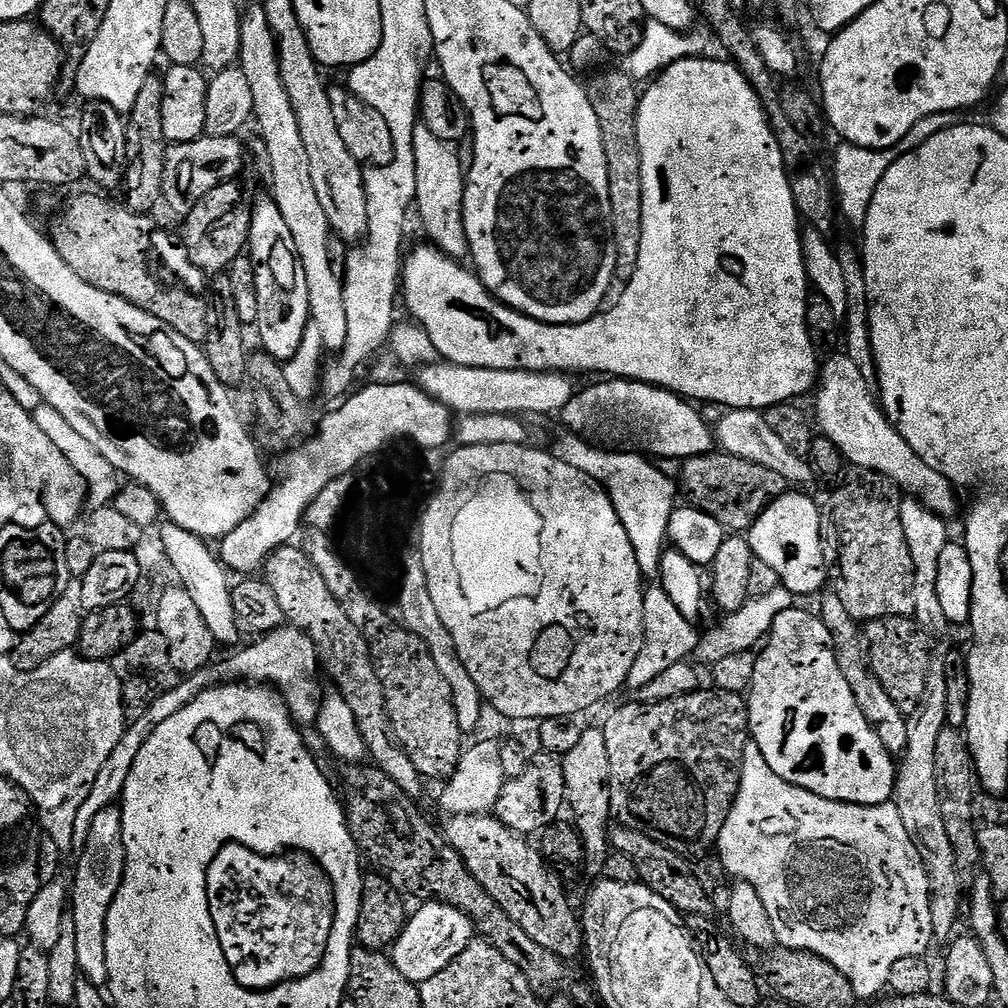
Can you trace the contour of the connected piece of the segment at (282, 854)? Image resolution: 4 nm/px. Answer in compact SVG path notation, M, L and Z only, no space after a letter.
M220 840L216 852L208 856L208 864L204 864L202 906L208 932L216 940L216 948L220 948L224 972L228 972L232 988L240 988L240 994L246 998L301 985L308 976L316 976L324 968L324 960L328 960L336 916L340 916L336 879L316 852L296 848L296 844L280 844L280 848L268 852L268 848L252 848L244 840Z

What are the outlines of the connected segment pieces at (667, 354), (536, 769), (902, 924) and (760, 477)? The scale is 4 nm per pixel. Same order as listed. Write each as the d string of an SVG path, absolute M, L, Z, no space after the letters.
M689 58L680 60L676 64L671 64L665 72L661 72L647 85L648 89L643 89L640 97L640 109L638 110L638 150L642 158L642 250L638 250L638 270L634 270L634 278L630 278L630 282L624 287L624 293L615 297L612 309L601 311L592 319L582 322L581 324L543 324L540 320L535 320L529 316L524 316L521 312L516 312L512 308L508 308L505 304L501 304L488 293L486 286L480 281L480 277L475 271L463 268L463 263L457 262L453 257L444 255L439 248L435 246L427 246L428 248L416 248L412 253L405 255L402 260L402 300L408 303L408 312L413 321L417 325L423 327L424 332L430 338L430 342L435 346L437 353L447 363L465 364L471 368L493 368L494 370L522 370L523 372L562 372L565 374L577 374L576 372L604 372L608 378L623 378L625 380L634 380L642 384L654 384L658 388L665 388L668 392L674 392L678 396L684 397L689 402L701 402L705 400L708 404L721 404L721 409L731 410L733 408L754 408L763 410L774 406L775 404L783 404L785 402L795 401L796 396L804 396L813 391L818 384L818 360L816 364L816 356L818 350L810 342L810 334L808 333L808 323L806 322L806 306L810 295L810 285L808 275L806 274L806 266L802 258L802 221L800 214L796 210L794 202L794 194L790 194L790 182L786 174L786 166L782 162L782 150L776 141L776 134L772 130L772 124L768 120L767 114L764 113L764 104L760 101L760 96L750 86L750 82L744 77L744 73L740 71L735 63L724 60L704 60L708 58Z
M533 755L526 770L518 778L508 780L498 794L494 815L512 832L517 834L539 834L550 824L561 819L560 811L565 811L564 766L555 756Z
M751 742L746 746L744 751L744 761L740 767L740 792L736 795L734 806L730 810L730 814L726 818L726 826L722 826L722 834L718 841L718 855L720 861L726 866L729 877L735 878L737 881L754 886L754 890L758 890L758 898L762 898L762 906L766 906L766 914L772 923L772 929L776 935L776 944L782 948L793 948L799 952L812 952L816 956L821 956L823 960L828 960L834 965L843 976L852 983L854 994L858 998L876 998L888 988L888 979L890 978L890 970L894 967L894 962L898 962L901 958L910 958L911 956L924 956L927 948L934 944L932 934L932 911L930 910L930 882L926 874L926 866L922 862L922 858L918 854L918 850L914 846L914 842L910 838L910 834L906 834L906 825L902 822L902 814L898 814L895 803L875 804L874 806L866 806L865 804L847 804L846 802L834 802L830 798L818 798L818 794L810 794L810 790L802 790L798 786L794 786L790 782L786 782L782 778L778 778L778 774L774 774L774 770L770 770L770 766L766 766L766 758L762 758L762 750L758 750L758 746Z
M713 450L706 456L690 456L679 465L678 492L691 507L712 515L721 526L732 534L744 534L768 509L773 499L782 491L778 474L746 462L741 456L729 456L726 452Z

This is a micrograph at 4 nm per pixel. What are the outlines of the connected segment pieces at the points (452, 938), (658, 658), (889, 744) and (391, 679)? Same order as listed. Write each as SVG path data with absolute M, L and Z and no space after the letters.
M424 902L419 907L413 916L411 913L407 917L402 934L390 949L394 966L398 966L400 973L417 986L446 970L446 966L450 966L450 962L458 958L474 939L472 919L462 910L439 902Z
M659 586L652 587L645 591L642 602L642 650L638 650L638 658L627 682L627 687L632 690L638 690L654 678L666 674L666 670L680 666L687 656L691 657L695 653L696 644L701 638L701 633L696 632L697 625L678 612L666 590Z
M824 590L819 593L820 609L818 615L823 620L826 630L832 635L832 642L836 649L838 664L842 670L842 678L854 690L854 702L858 702L858 708L862 714L866 714L866 722L882 738L882 746L893 754L902 754L906 750L906 734L908 733L908 716L905 709L892 701L890 694L878 682L878 678L872 673L872 661L868 659L868 645L864 643L861 625L842 606L838 594L831 590Z
M403 626L395 627L381 640L373 639L371 645L396 740L410 762L414 762L414 770L418 770L421 777L447 781L454 774L462 751L462 733L450 686L446 686L446 678L438 674L438 666L434 664L426 642Z

